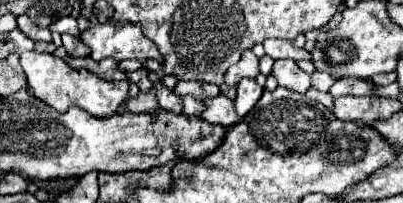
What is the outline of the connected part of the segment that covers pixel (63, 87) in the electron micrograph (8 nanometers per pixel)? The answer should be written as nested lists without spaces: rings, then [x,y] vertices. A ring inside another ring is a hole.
[[[25,51],[25,53],[21,53],[21,67],[27,75],[33,95],[37,99],[45,101],[49,107],[53,107],[59,113],[65,113],[71,105],[79,105],[95,117],[109,117],[109,115],[117,113],[119,105],[127,99],[127,93],[129,93],[127,81],[105,81],[85,69],[69,67],[63,59],[59,59],[51,53]]]

